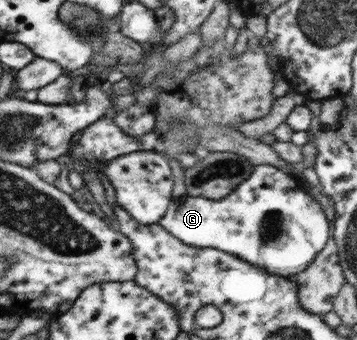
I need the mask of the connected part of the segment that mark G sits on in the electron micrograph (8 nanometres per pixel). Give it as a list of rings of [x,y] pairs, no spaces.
[[[273,165],[254,166],[251,175],[221,201],[187,195],[174,199],[159,224],[187,246],[218,250],[285,278],[305,271],[331,238],[331,222],[325,218],[319,202],[302,187],[297,177]]]

